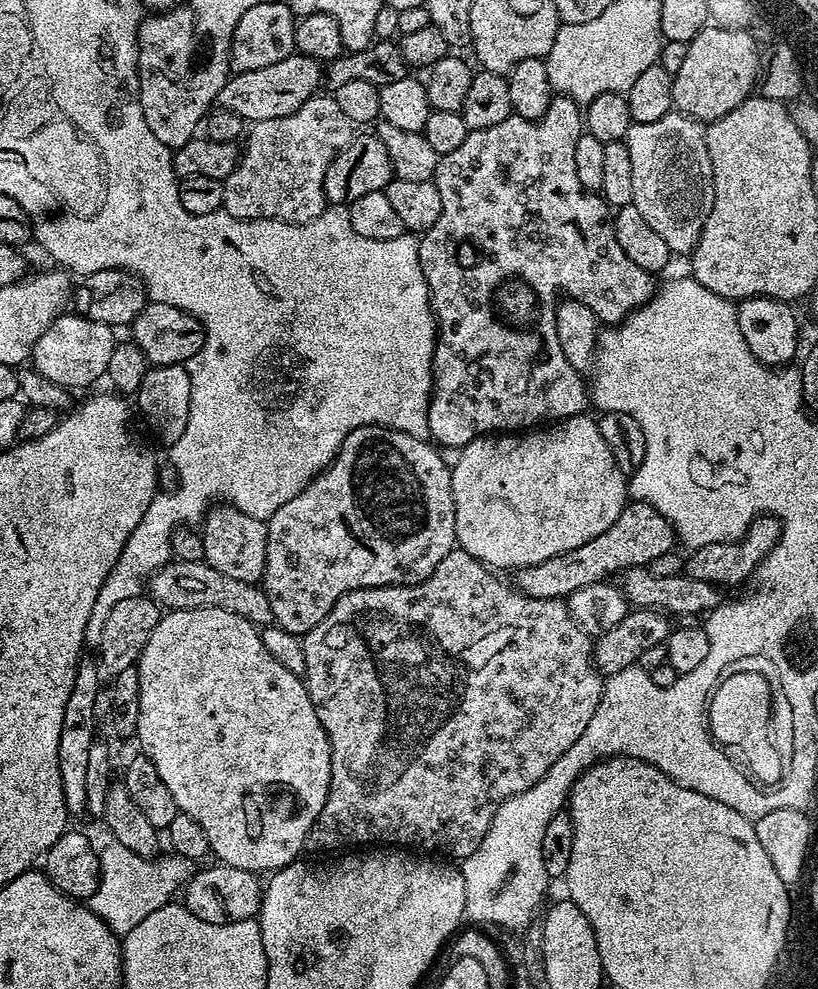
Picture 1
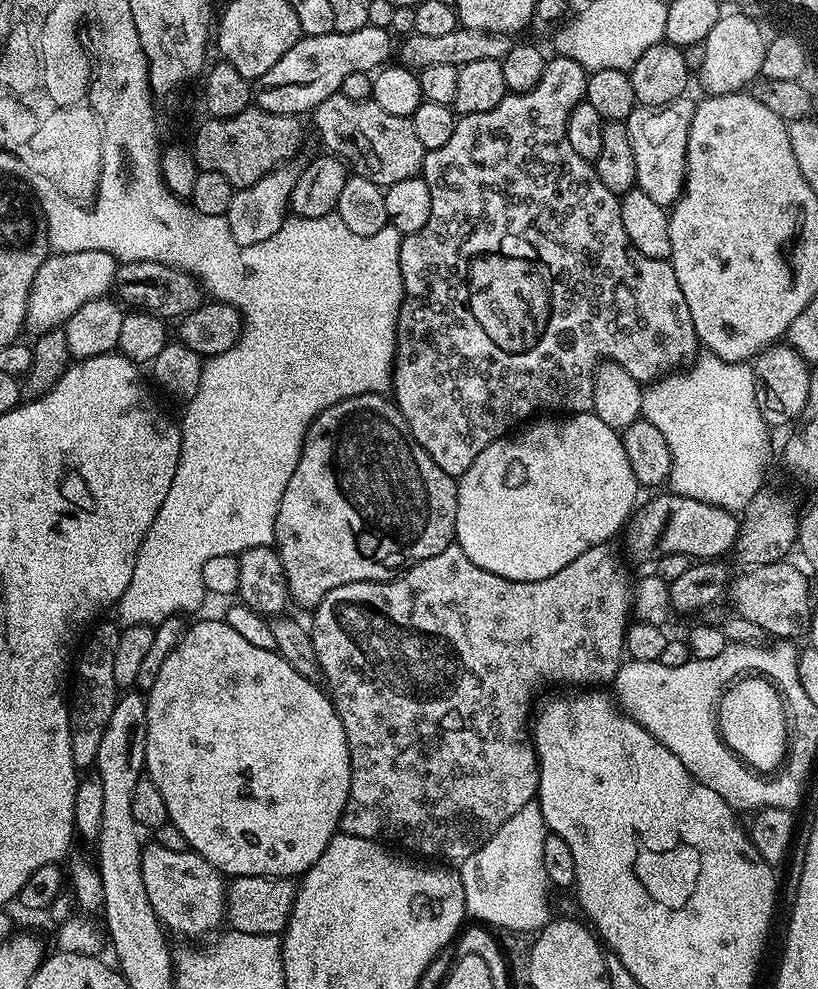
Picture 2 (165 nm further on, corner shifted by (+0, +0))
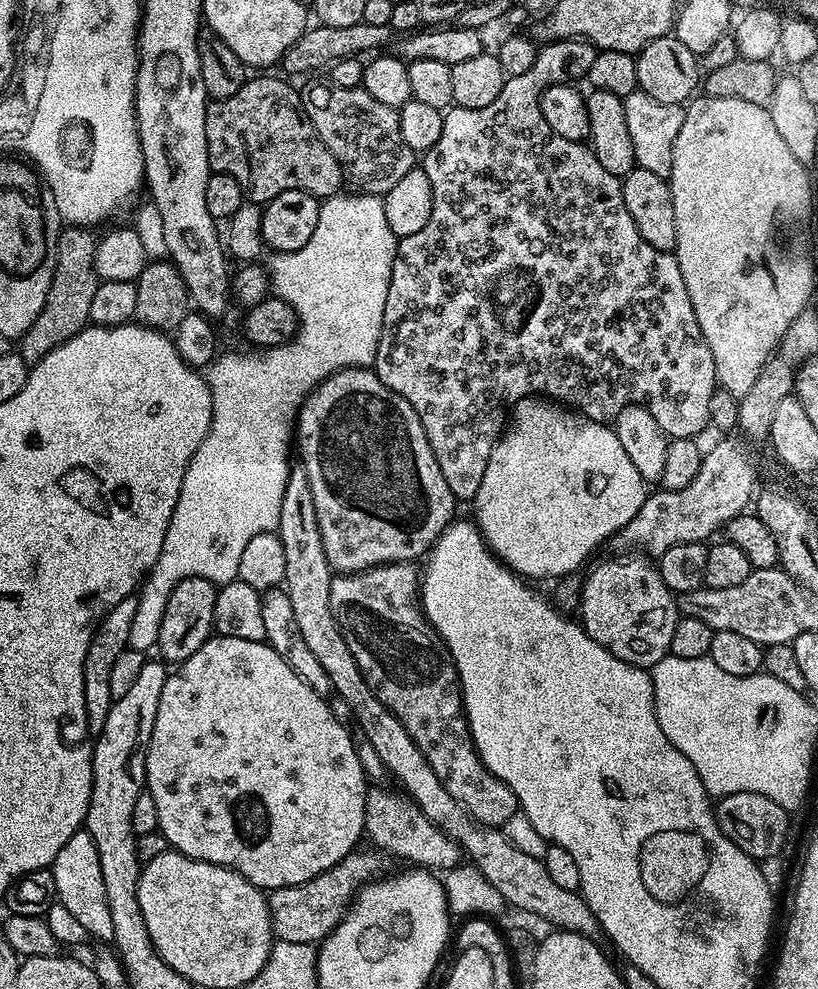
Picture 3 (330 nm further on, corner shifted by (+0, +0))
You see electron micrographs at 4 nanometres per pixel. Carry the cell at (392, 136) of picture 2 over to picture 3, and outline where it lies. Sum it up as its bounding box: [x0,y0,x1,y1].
[300,79,417,194]

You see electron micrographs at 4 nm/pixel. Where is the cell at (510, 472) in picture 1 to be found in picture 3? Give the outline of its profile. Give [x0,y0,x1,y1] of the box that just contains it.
[474,396,649,581]

